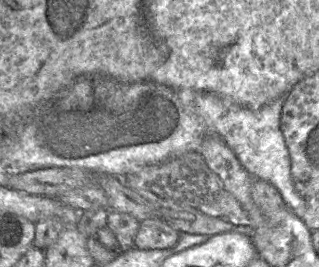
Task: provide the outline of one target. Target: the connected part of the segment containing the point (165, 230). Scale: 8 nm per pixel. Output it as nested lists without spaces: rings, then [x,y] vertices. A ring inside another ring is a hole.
[[[161,218],[146,219],[141,222],[134,246],[141,250],[159,250],[174,247],[180,232]]]

